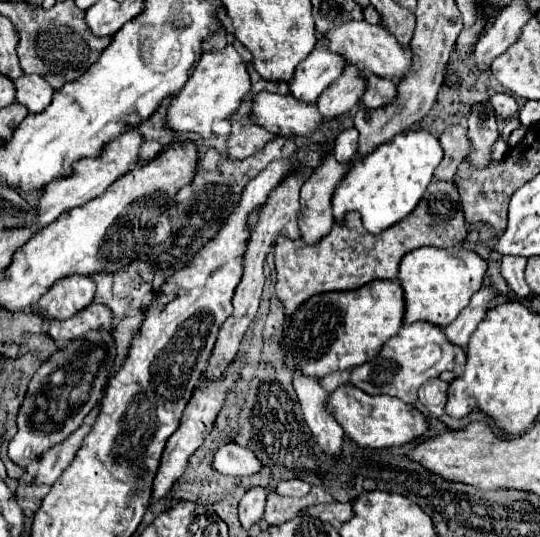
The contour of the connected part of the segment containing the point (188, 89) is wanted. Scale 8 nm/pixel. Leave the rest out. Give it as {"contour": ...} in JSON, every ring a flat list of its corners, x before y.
{"contour":[[227,45,223,51,203,53,201,61,197,63,193,75,189,77,181,93,171,99,167,107,165,127,173,133,199,133,203,139,209,139,211,125,219,119,229,119,241,105,241,97,249,91,251,81,245,61,233,45]]}

